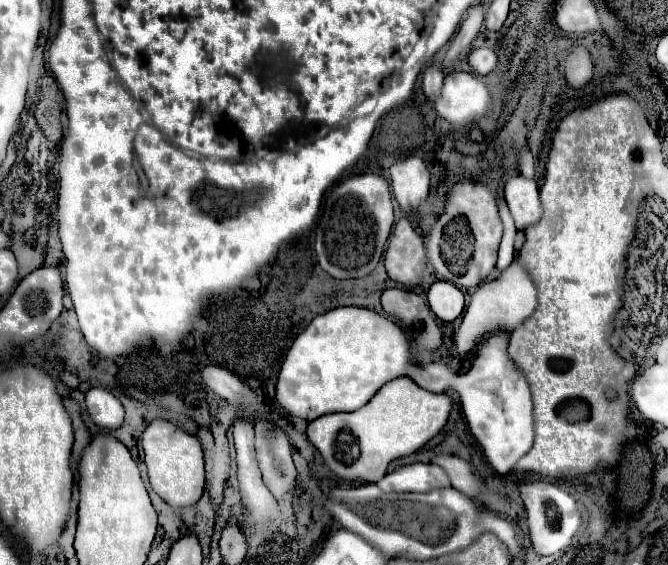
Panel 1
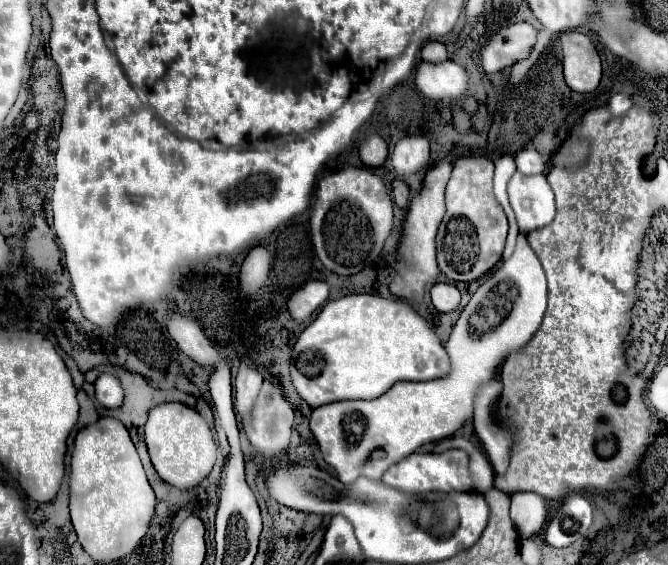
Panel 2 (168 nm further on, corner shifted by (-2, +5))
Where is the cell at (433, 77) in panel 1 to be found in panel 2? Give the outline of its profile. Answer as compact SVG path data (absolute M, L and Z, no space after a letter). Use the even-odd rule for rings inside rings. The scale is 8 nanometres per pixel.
M438 41L426 43L420 51L420 57L422 57L422 61L428 61L428 63L444 63L448 59L446 57L446 47Z

